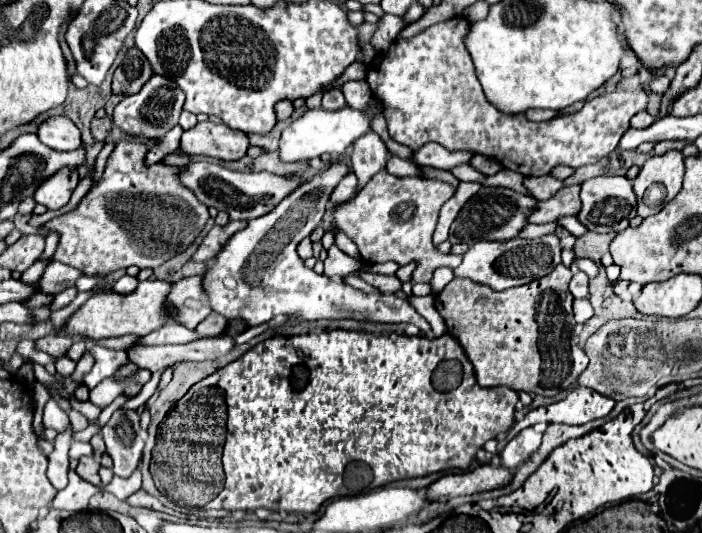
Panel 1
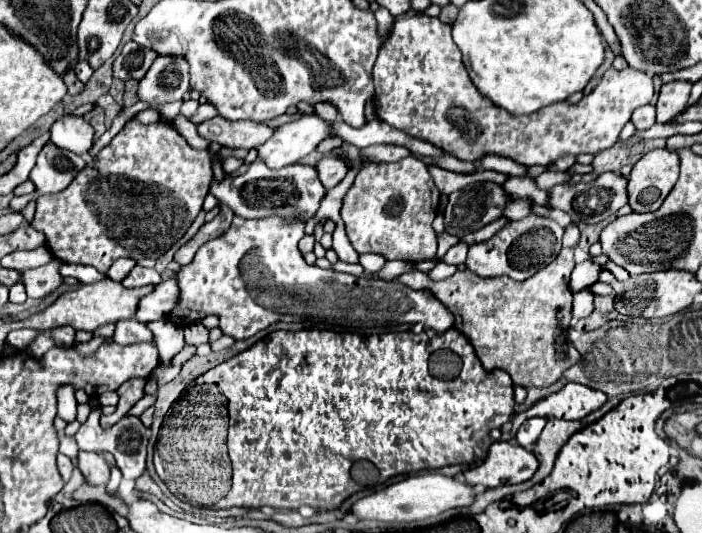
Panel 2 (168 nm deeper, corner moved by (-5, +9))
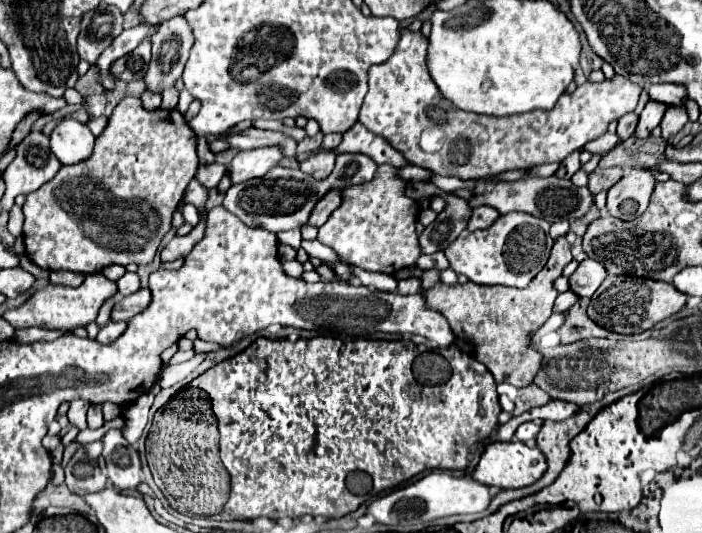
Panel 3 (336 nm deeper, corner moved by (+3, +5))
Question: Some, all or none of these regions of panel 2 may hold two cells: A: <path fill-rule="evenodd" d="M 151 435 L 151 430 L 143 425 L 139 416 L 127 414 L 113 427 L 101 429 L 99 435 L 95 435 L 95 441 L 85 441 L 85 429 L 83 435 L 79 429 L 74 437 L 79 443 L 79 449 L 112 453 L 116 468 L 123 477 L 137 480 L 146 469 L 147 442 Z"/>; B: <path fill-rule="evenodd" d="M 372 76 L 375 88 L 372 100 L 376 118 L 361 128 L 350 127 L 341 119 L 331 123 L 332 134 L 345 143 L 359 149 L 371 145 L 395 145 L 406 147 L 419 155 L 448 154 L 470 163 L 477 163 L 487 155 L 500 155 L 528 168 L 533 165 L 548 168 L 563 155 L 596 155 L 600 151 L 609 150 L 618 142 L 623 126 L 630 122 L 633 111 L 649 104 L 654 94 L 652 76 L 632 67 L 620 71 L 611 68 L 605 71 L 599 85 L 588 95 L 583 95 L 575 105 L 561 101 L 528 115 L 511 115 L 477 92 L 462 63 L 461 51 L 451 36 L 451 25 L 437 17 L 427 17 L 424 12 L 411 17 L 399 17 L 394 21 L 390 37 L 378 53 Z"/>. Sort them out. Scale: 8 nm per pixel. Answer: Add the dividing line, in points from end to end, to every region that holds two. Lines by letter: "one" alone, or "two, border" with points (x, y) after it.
A: one
B: two, border (376, 118), (380, 118), (392, 126), (430, 142), (446, 153)

